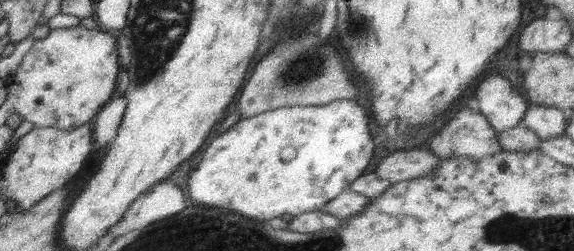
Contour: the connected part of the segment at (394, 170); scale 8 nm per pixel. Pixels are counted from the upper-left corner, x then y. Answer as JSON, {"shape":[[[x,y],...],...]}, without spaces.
{"shape":[[[400,150],[390,153],[374,164],[373,174],[383,182],[398,183],[404,180],[412,180],[418,176],[428,176],[435,168],[439,168],[442,158],[428,150]]]}

